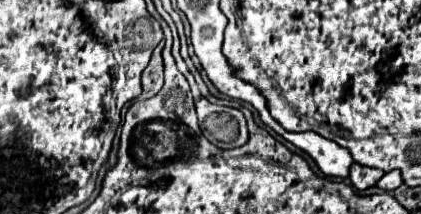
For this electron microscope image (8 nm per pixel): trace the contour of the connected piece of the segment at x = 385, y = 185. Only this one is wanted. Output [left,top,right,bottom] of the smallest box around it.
[377,171,403,191]

